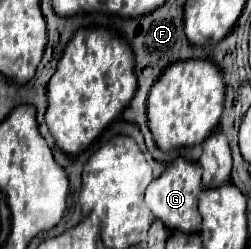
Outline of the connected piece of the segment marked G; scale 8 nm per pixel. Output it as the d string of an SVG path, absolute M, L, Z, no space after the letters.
M185 158L173 160L165 172L155 178L145 192L145 204L153 212L157 220L161 220L171 230L181 232L199 232L201 228L201 214L197 210L197 196L201 192L201 166L189 162Z

